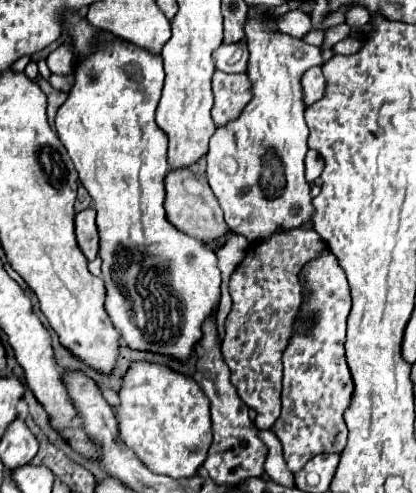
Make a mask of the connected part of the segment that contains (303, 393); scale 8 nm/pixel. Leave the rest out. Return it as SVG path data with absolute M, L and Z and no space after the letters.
M328 251L310 261L302 277L306 281L306 301L298 321L298 331L284 351L282 413L270 431L280 439L290 471L302 469L318 453L342 453L346 447L344 411L350 405L354 383L344 355L346 317L350 311L350 287L336 257Z

